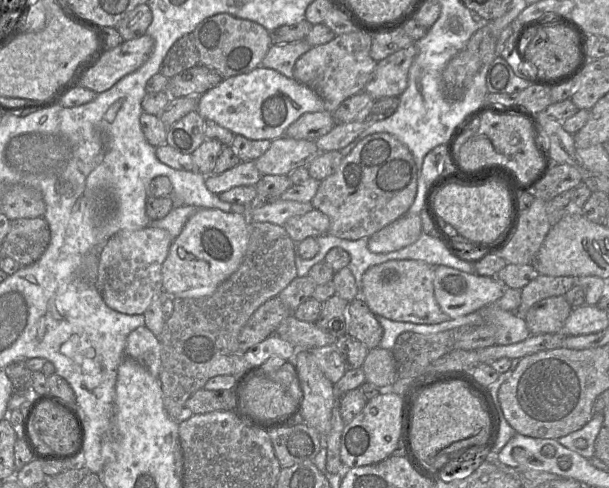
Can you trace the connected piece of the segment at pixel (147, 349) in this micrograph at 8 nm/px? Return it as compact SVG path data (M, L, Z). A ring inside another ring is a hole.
M140 326L129 333L126 340L125 357L144 366L154 377L159 376L161 368L161 346L146 326Z

